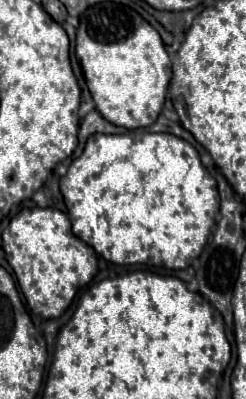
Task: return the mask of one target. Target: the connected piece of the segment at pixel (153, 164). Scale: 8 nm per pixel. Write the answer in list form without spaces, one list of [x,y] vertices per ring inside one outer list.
[[[96,133],[90,135],[84,147],[84,153],[72,161],[68,167],[68,173],[60,179],[60,191],[64,195],[64,203],[68,207],[68,215],[72,221],[72,233],[80,239],[84,239],[88,245],[96,249],[98,255],[102,255],[106,261],[118,263],[118,265],[136,265],[136,263],[152,263],[152,265],[162,265],[166,269],[186,269],[204,249],[208,235],[214,225],[214,217],[220,209],[220,195],[216,189],[216,181],[212,175],[204,169],[198,151],[184,139],[172,135],[172,133],[122,133],[122,135],[104,135]]]

